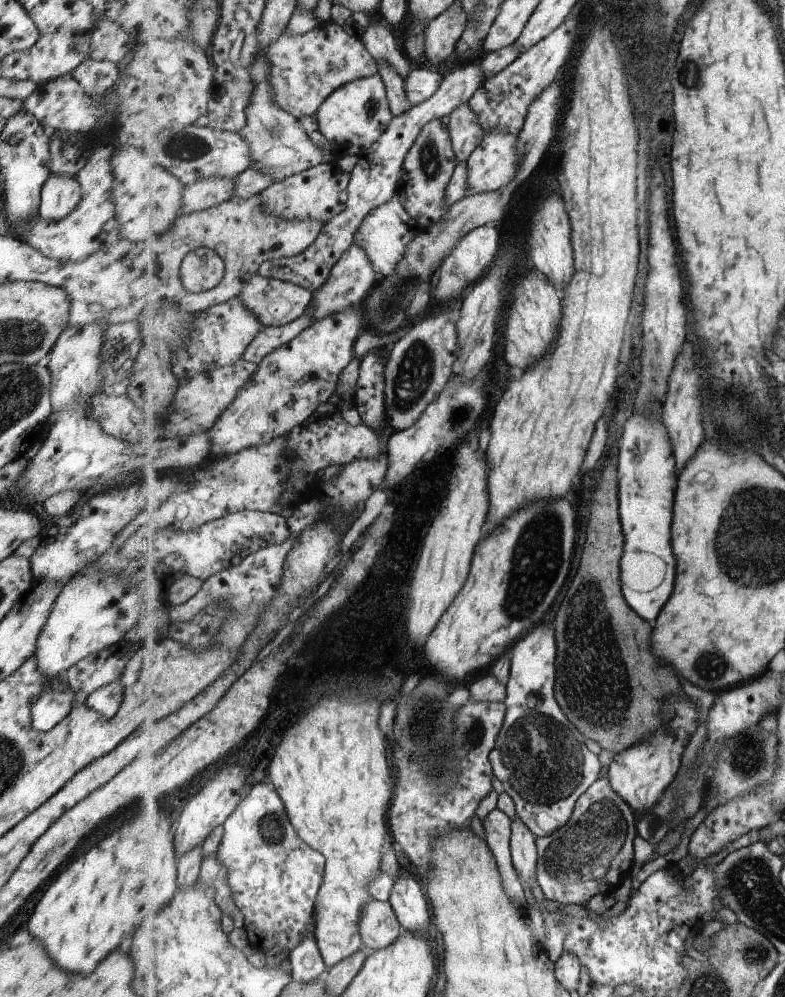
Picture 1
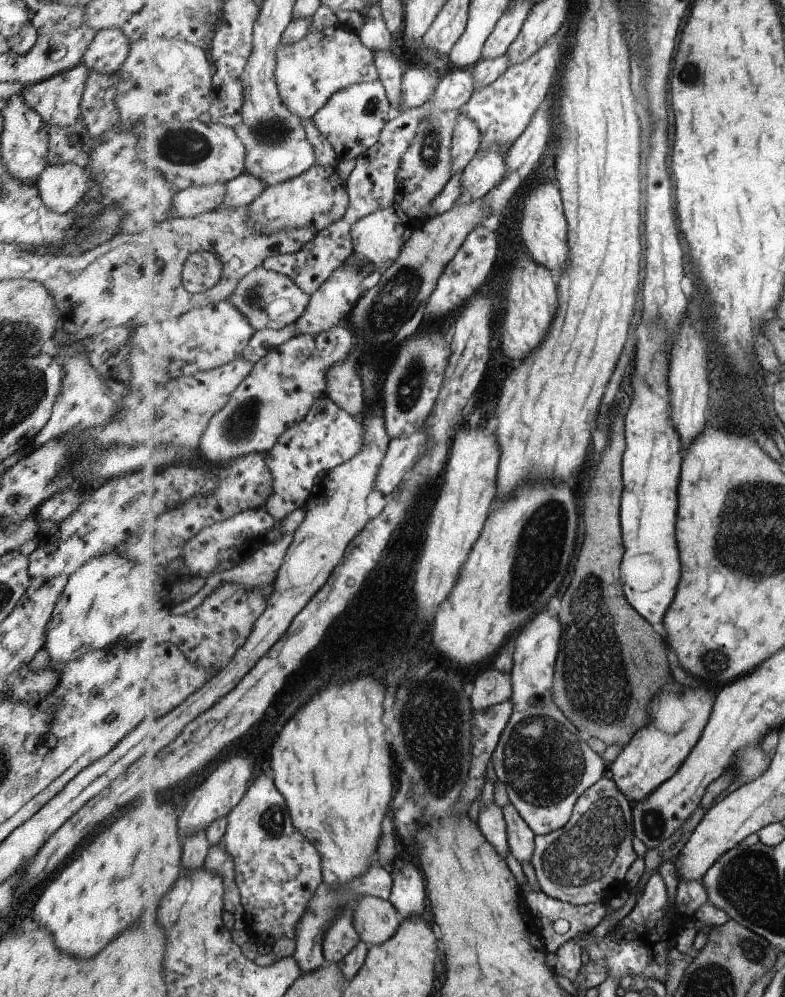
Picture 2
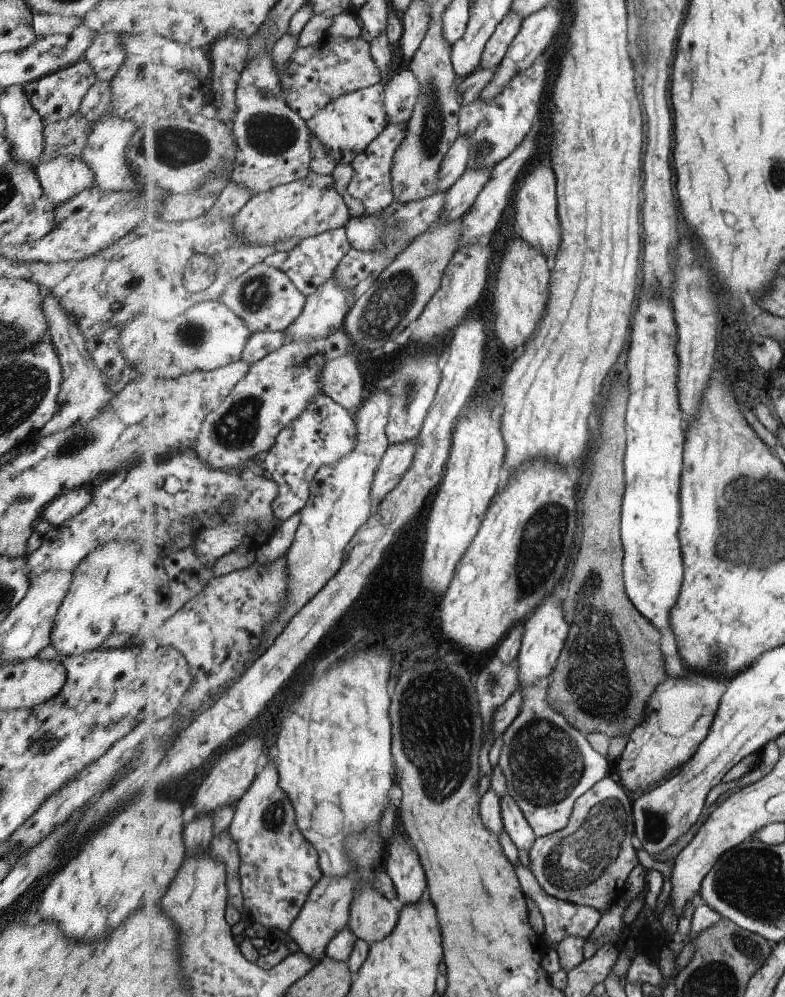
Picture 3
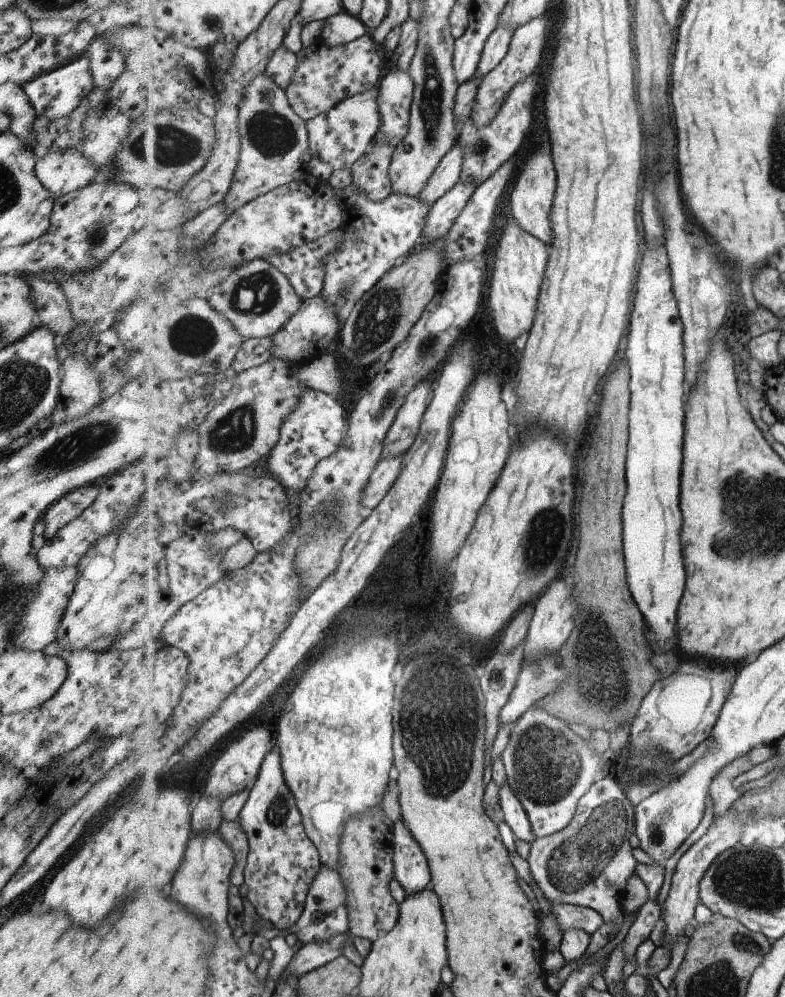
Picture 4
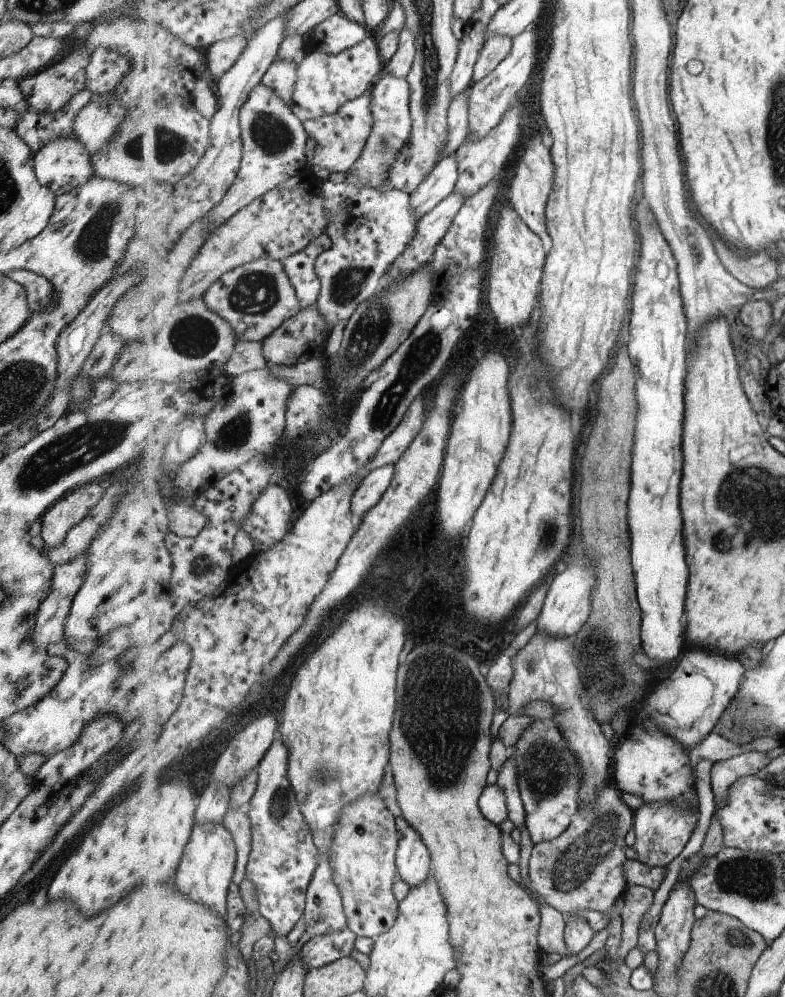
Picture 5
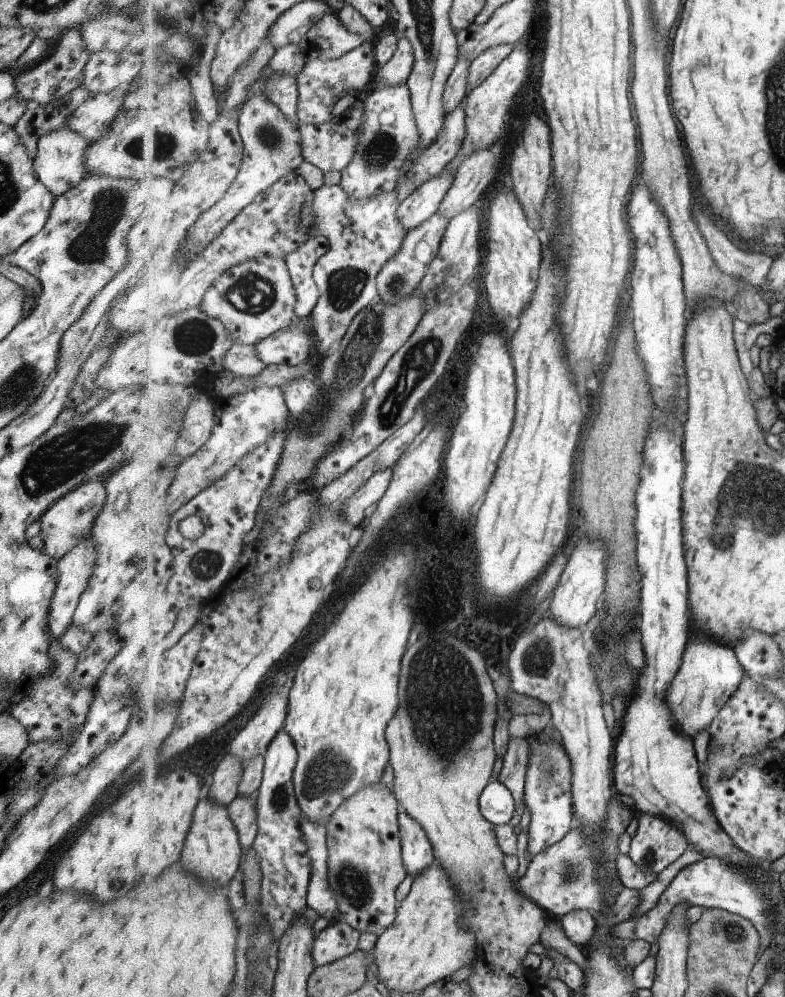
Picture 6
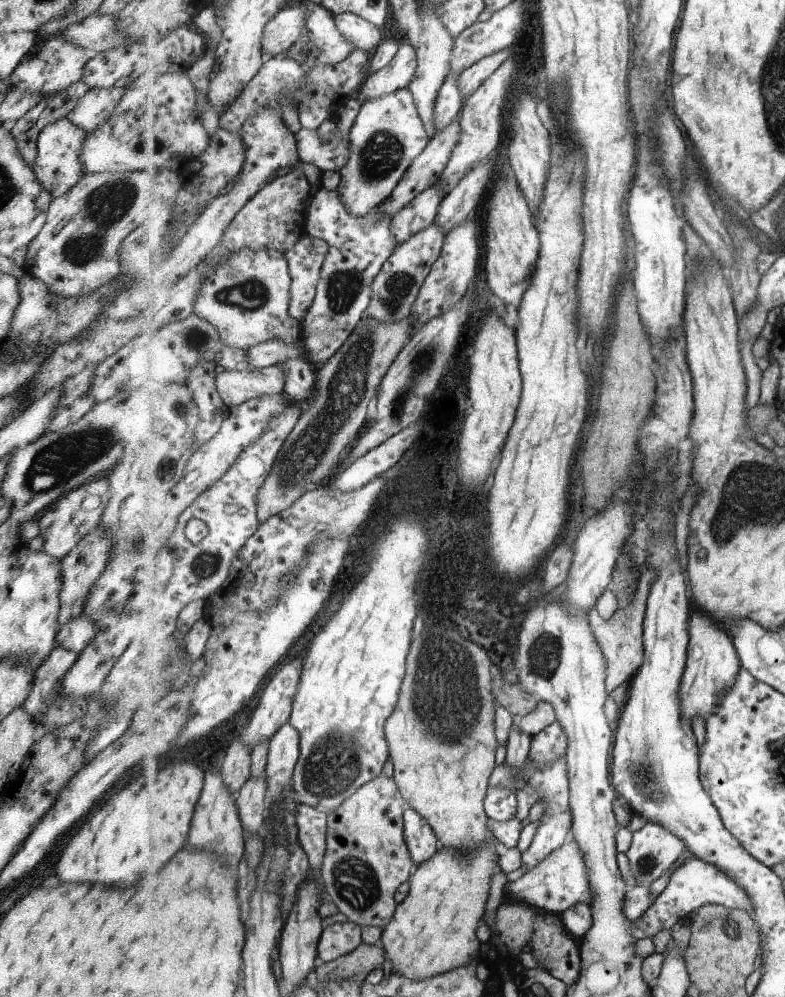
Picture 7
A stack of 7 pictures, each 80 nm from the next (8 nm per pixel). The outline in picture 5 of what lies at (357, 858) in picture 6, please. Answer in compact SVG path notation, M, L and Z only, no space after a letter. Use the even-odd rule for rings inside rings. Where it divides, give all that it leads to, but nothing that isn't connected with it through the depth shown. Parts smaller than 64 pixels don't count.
M379 793L365 795L360 802L351 803L343 809L332 844L330 863L342 896L348 927L358 937L376 940L397 922L401 900L397 898L394 886L400 878L396 861L399 843L395 814L387 808Z

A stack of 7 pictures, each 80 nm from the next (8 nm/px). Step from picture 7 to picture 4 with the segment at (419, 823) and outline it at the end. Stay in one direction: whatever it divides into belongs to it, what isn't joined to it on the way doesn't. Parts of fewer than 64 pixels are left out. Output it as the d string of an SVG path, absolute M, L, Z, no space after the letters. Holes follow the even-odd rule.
M399 818L394 828L394 876L409 895L431 887L427 855L409 827Z

